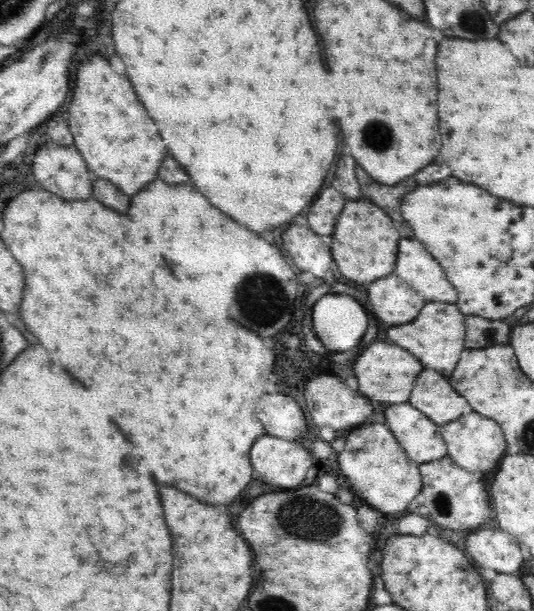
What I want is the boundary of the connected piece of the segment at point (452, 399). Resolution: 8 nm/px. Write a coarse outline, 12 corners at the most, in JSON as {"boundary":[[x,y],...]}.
{"boundary":[[422,368],[409,402],[439,426],[472,412],[435,369]]}

